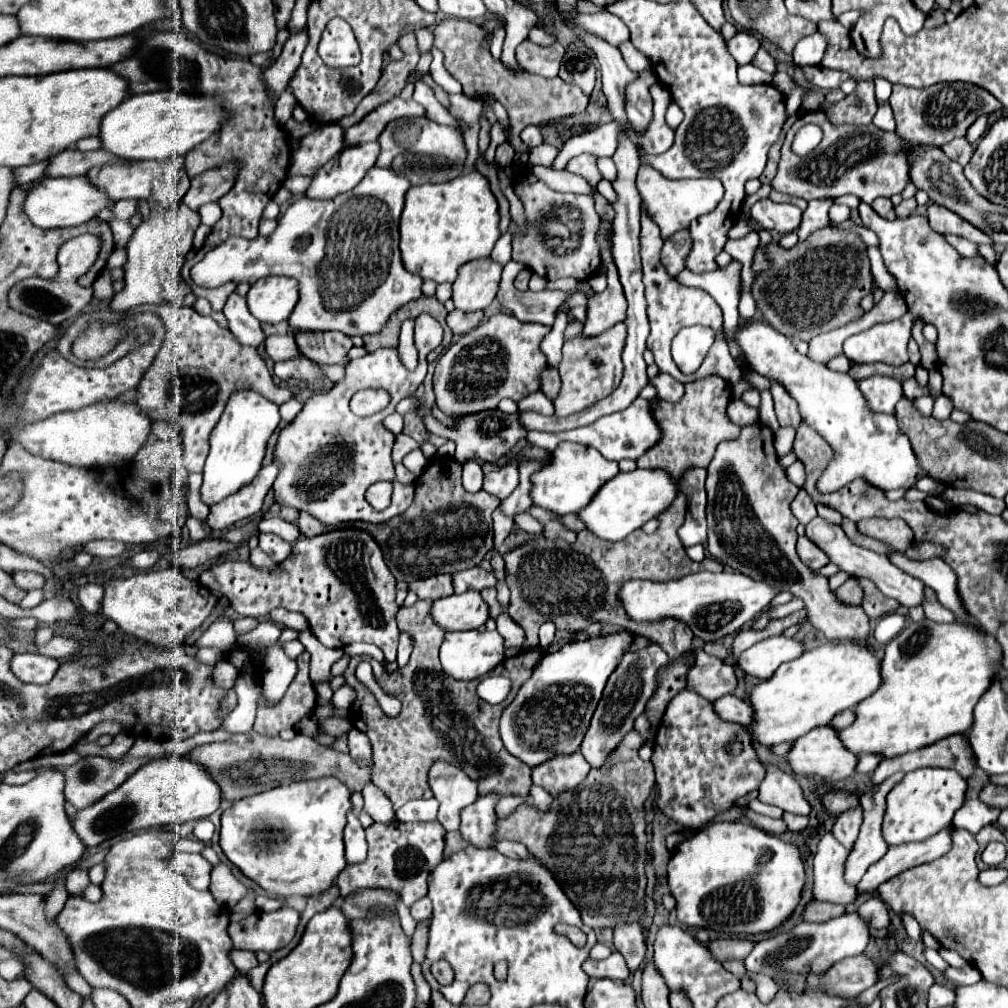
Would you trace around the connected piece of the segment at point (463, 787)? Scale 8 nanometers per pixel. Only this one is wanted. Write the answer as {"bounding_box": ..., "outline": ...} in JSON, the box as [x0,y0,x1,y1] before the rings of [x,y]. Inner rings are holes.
{"bounding_box":[428,761,478,831],"outline":[[[434,761],[428,771],[428,781],[434,797],[440,801],[438,821],[446,831],[458,831],[460,811],[478,799],[478,785],[460,767]]]}

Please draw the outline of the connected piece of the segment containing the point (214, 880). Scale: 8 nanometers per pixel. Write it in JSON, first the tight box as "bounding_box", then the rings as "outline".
{"bounding_box":[208,863,248,909],"outline":[[[222,863],[212,867],[208,889],[214,895],[216,903],[222,903],[222,907],[226,907],[226,909],[232,909],[248,893],[248,889],[232,875],[230,867],[226,867]]]}

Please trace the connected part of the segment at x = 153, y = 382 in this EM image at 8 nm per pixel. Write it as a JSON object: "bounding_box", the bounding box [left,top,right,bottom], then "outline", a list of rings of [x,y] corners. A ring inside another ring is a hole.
{"bounding_box":[134,303,294,473],"outline":[[[172,303],[146,305],[140,307],[140,311],[154,313],[164,321],[166,337],[156,359],[176,361],[166,373],[150,373],[148,369],[136,387],[134,403],[138,403],[138,407],[146,411],[152,421],[168,421],[178,427],[182,437],[182,465],[188,473],[202,473],[210,449],[210,431],[216,427],[234,387],[246,387],[248,383],[248,387],[254,387],[254,391],[262,393],[276,405],[282,405],[294,397],[290,389],[274,385],[266,363],[256,349],[238,347],[230,331],[220,327],[212,317],[202,317],[192,307]]]}

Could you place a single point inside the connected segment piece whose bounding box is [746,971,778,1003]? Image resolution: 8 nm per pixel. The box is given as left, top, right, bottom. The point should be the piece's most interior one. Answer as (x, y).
(766, 988)

